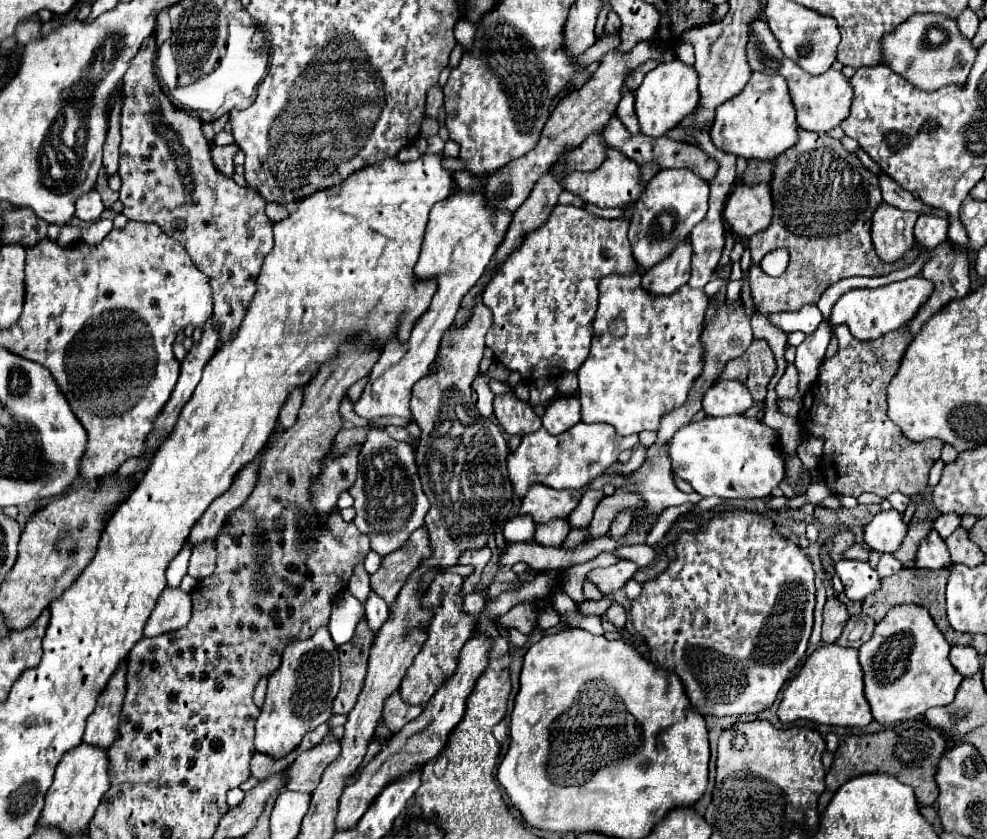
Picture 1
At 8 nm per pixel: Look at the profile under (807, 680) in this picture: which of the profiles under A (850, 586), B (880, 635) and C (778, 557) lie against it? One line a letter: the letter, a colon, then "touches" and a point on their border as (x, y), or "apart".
A: apart
B: touches (863, 685)
C: touches (797, 668)

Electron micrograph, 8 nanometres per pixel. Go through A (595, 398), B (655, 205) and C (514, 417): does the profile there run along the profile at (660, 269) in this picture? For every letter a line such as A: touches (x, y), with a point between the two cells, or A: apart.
A: touches (657, 296)
B: touches (665, 257)
C: apart

